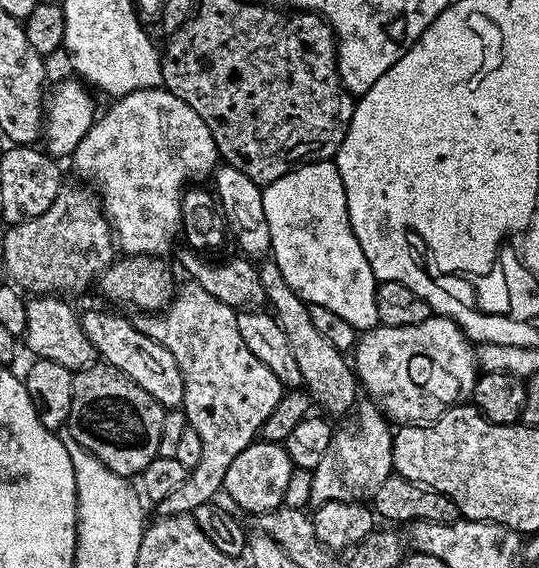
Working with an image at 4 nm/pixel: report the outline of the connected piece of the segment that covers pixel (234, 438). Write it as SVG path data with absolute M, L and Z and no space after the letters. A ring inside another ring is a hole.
M187 283L188 285L181 284L177 288L176 296L168 304L167 309L159 313L144 313L143 315L135 318L135 325L140 328L146 336L150 339L156 340L174 355L177 360L178 368L182 373L182 379L185 381L185 397L182 404L184 416L188 418L188 424L194 431L198 431L198 439L202 439L202 459L198 459L198 467L194 467L188 471L188 478L186 483L182 483L182 487L178 487L170 495L166 495L166 499L162 499L158 503L159 516L169 517L172 513L187 513L191 515L194 510L203 505L209 504L213 500L212 497L217 492L218 494L223 490L224 479L226 477L226 470L230 467L230 463L234 463L236 458L242 451L246 451L246 447L257 440L260 428L266 423L266 419L270 419L270 415L274 411L274 407L278 407L278 403L283 399L286 387L278 379L278 375L274 375L274 371L270 371L270 367L266 367L266 363L262 363L262 359L257 359L254 356L254 351L250 351L250 347L246 347L246 343L242 343L242 331L238 331L238 319L236 318L237 310L226 307L226 303L218 303L218 299L214 299L214 295L209 295L208 292L202 291L202 287L198 287L195 283Z

